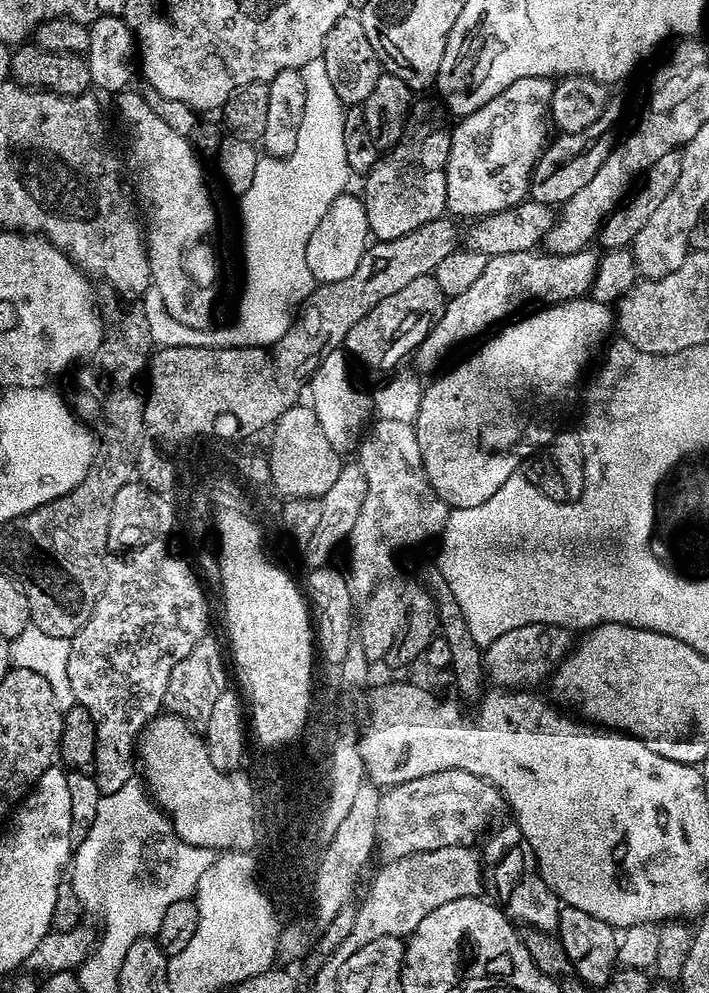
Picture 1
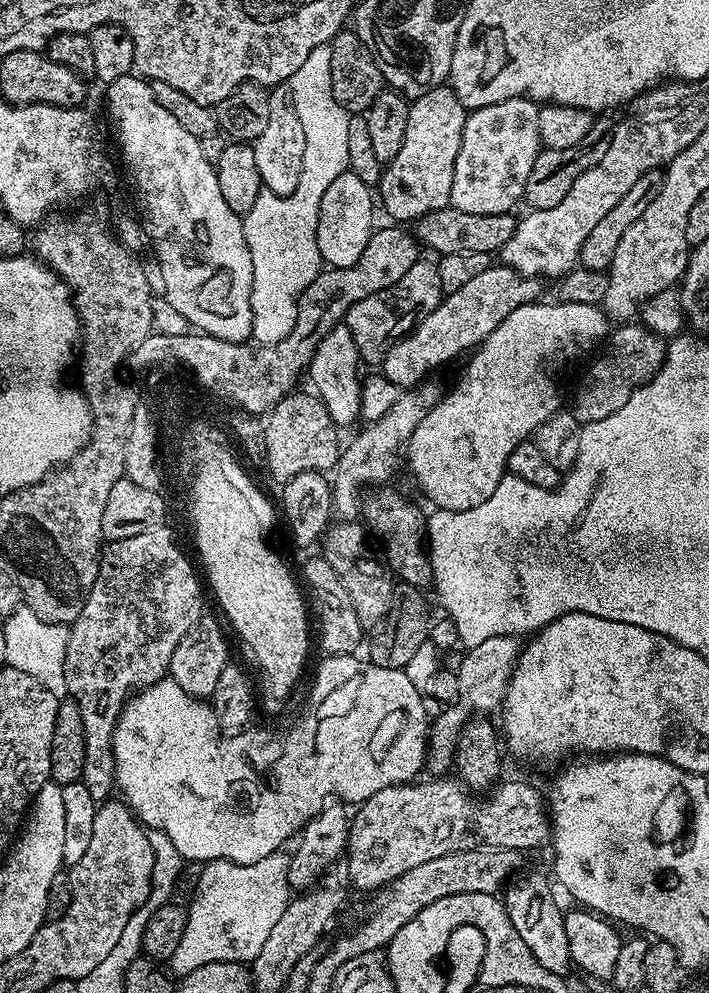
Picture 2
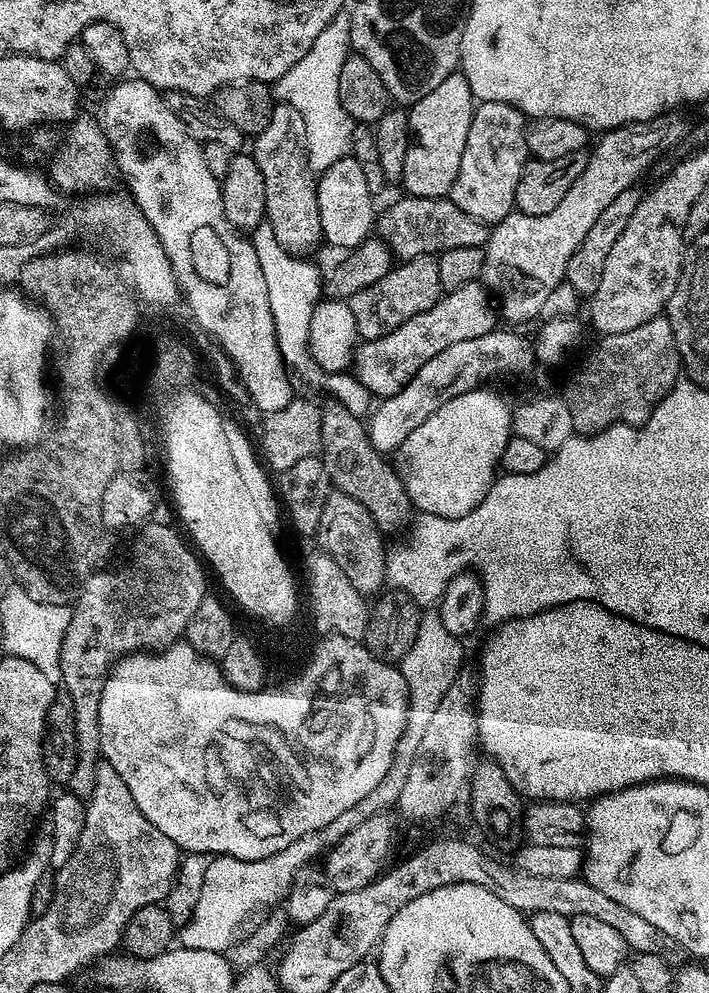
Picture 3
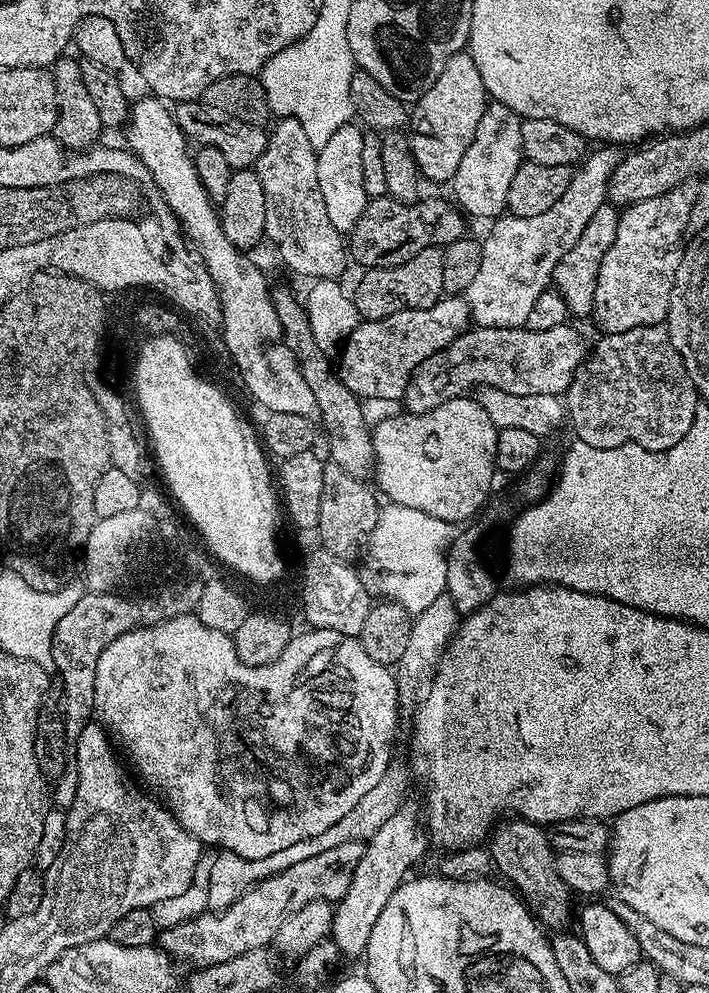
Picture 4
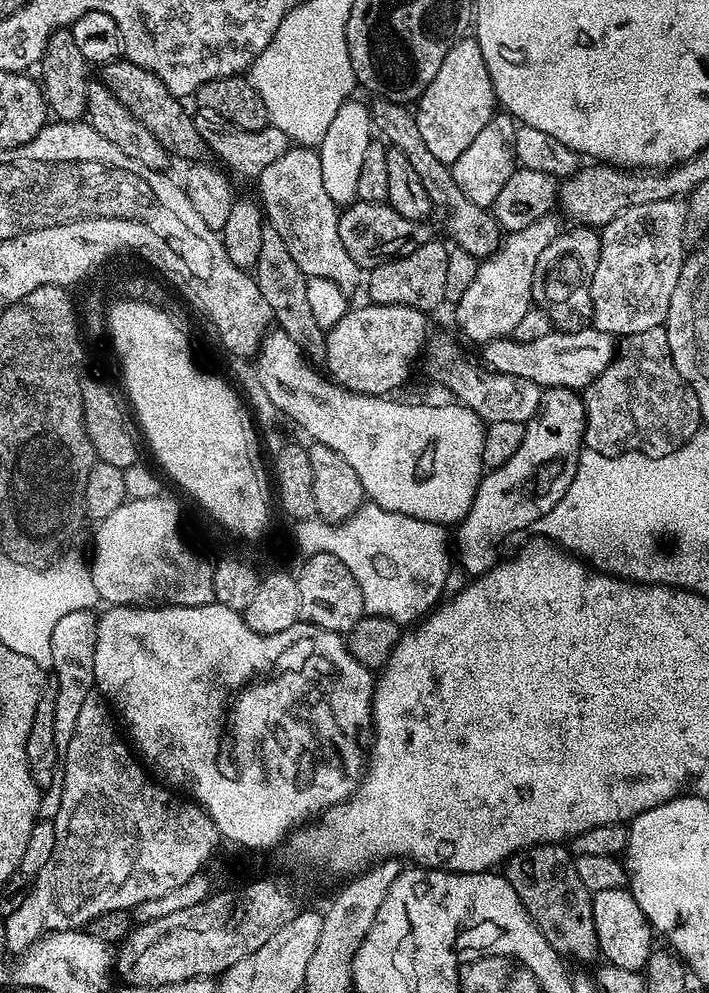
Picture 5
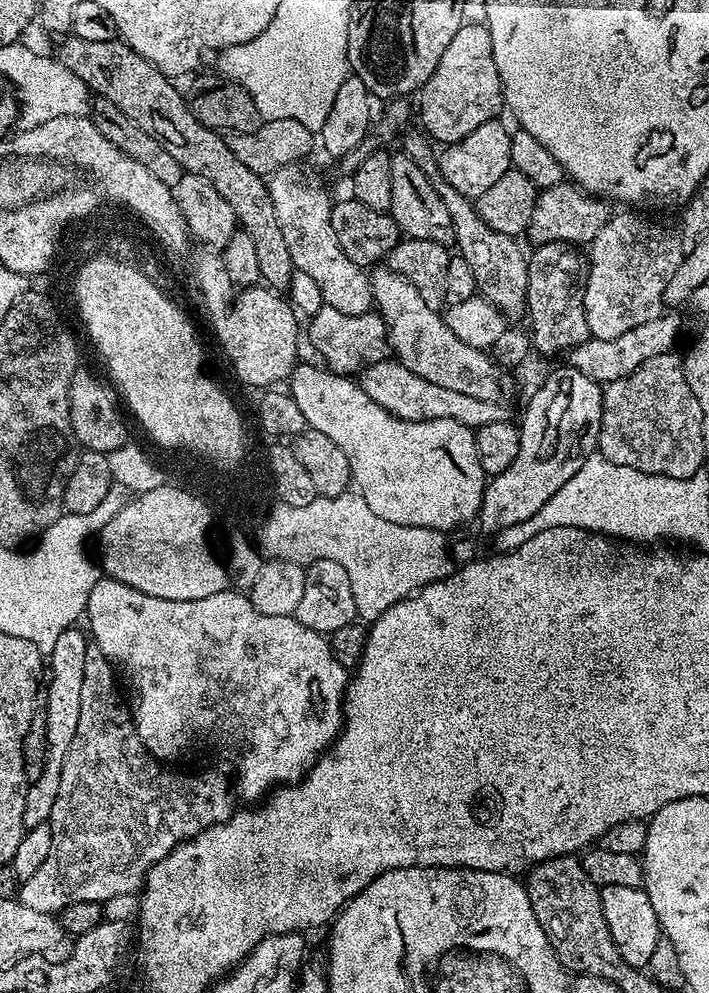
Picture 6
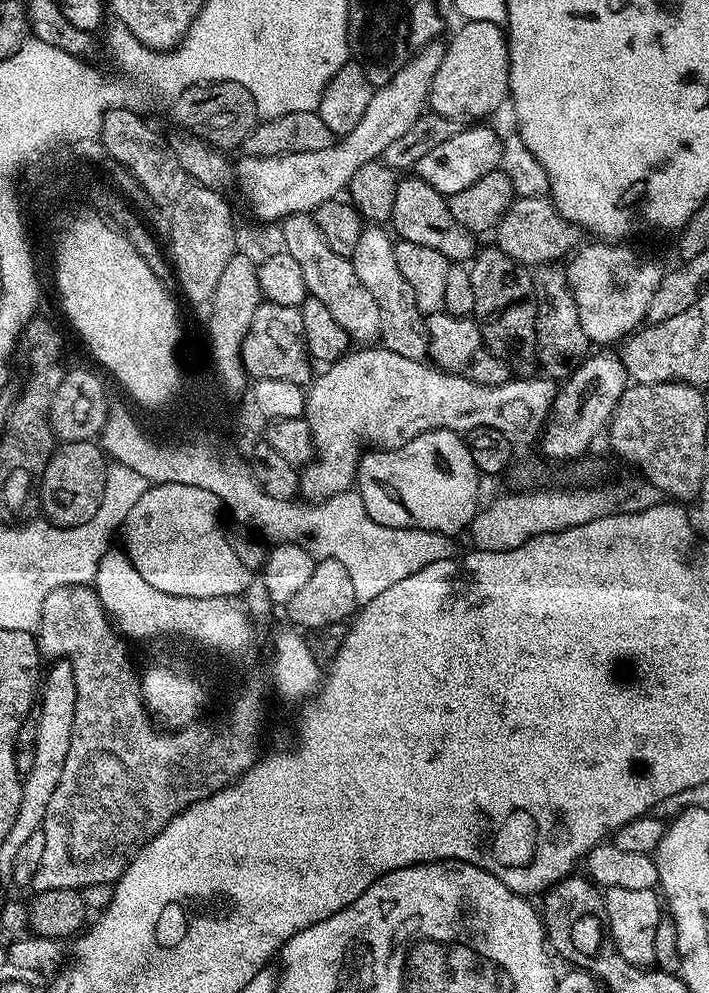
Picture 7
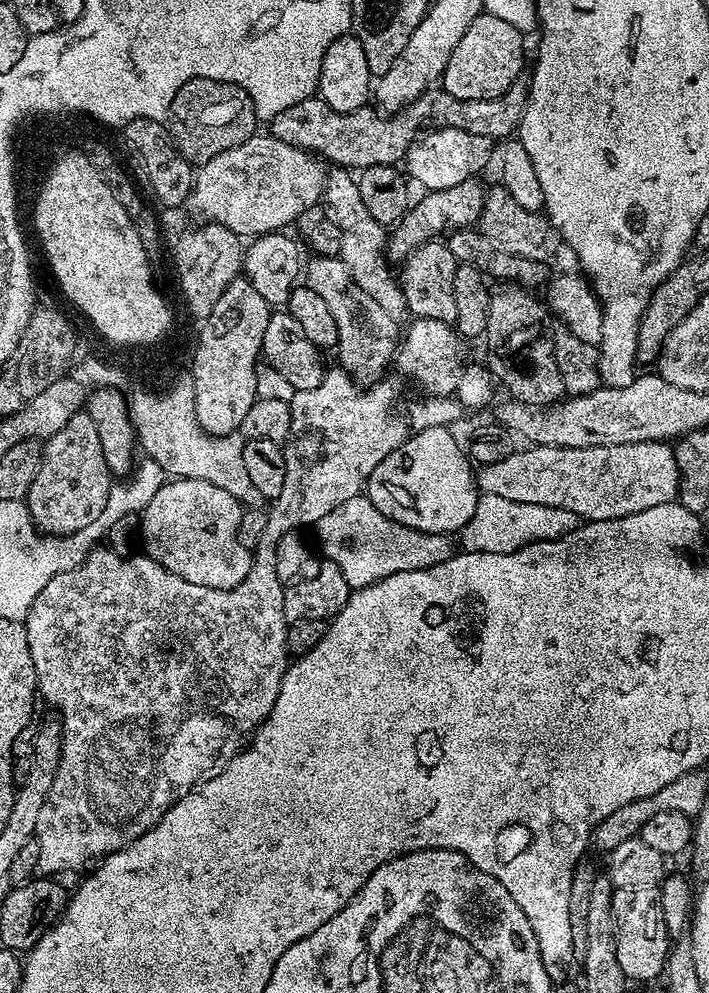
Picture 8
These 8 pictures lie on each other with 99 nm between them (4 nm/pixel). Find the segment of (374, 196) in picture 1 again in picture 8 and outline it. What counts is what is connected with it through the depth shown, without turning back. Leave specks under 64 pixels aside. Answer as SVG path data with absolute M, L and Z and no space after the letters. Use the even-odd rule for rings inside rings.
M482 14L470 22L466 34L462 34L450 62L442 77L444 91L454 94L454 98L473 100L474 98L498 98L514 86L514 82L525 71L524 42L526 36L508 22L489 14Z

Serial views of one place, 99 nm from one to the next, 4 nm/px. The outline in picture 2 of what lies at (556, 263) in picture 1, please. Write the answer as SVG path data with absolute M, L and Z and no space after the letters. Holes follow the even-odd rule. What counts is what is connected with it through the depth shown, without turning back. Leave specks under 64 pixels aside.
M493 266L482 270L466 286L447 293L444 301L430 314L423 316L408 335L389 348L384 355L382 375L401 390L415 388L417 384L427 381L435 368L451 362L455 356L471 353L473 349L484 343L484 339L518 306L534 304L541 299L541 281L535 276L523 276L507 266Z

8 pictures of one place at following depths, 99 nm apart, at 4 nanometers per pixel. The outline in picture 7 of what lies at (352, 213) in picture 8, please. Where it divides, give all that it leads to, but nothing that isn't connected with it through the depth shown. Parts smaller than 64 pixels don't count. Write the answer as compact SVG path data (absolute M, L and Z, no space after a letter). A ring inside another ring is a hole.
M368 226L361 231L358 246L350 258L354 274L358 274L362 286L366 286L374 302L378 302L378 310L382 314L380 335L383 347L405 358L424 360L430 352L426 316L418 310L418 302L414 302L414 290L410 290L410 282L406 282L406 278L402 278L402 270L398 270L392 249L393 237L388 237L380 228L383 227Z

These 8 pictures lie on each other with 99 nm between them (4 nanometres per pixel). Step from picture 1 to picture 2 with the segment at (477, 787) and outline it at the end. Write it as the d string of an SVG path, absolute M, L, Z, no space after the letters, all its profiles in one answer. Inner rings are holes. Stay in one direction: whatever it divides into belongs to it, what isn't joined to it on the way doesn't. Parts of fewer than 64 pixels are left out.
M428 778L425 784L409 782L386 786L386 790L378 790L369 800L355 809L348 826L348 880L356 888L364 892L372 892L375 888L387 889L406 870L414 870L414 866L422 866L422 862L434 862L434 858L442 858L446 854L458 854L462 850L474 850L482 846L491 848L513 848L527 853L528 848L540 848L552 839L552 821L550 809L543 791L539 792L532 784L524 780L508 780L497 783L488 795L473 795L459 779Z

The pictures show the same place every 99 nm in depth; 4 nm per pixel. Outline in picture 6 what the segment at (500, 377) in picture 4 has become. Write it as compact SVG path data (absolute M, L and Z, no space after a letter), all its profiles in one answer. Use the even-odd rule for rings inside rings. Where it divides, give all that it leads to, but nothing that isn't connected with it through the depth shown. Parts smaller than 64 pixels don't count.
M661 314L653 321L645 322L634 330L626 330L626 334L622 334L618 338L610 338L609 340L589 338L567 353L566 364L567 367L586 374L586 378L596 380L604 386L611 380L622 379L632 371L638 370L638 366L642 362L646 362L646 358L654 358L654 354L673 351L677 347L675 345L676 335L679 332L679 318Z

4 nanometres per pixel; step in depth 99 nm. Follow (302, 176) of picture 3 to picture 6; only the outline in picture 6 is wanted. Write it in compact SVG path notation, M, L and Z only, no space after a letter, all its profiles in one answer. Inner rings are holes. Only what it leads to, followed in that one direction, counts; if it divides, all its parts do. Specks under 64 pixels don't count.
M288 164L273 172L267 181L270 198L274 202L274 214L278 217L278 226L282 229L282 238L290 249L293 269L309 278L314 278L318 290L322 290L324 303L334 306L341 314L366 314L373 311L372 281L365 269L359 268L350 258L346 258L346 250L338 246L338 237L334 235L334 226L330 223L330 214L334 203L333 197L328 197L326 189L320 185L316 176L311 176L300 164Z

